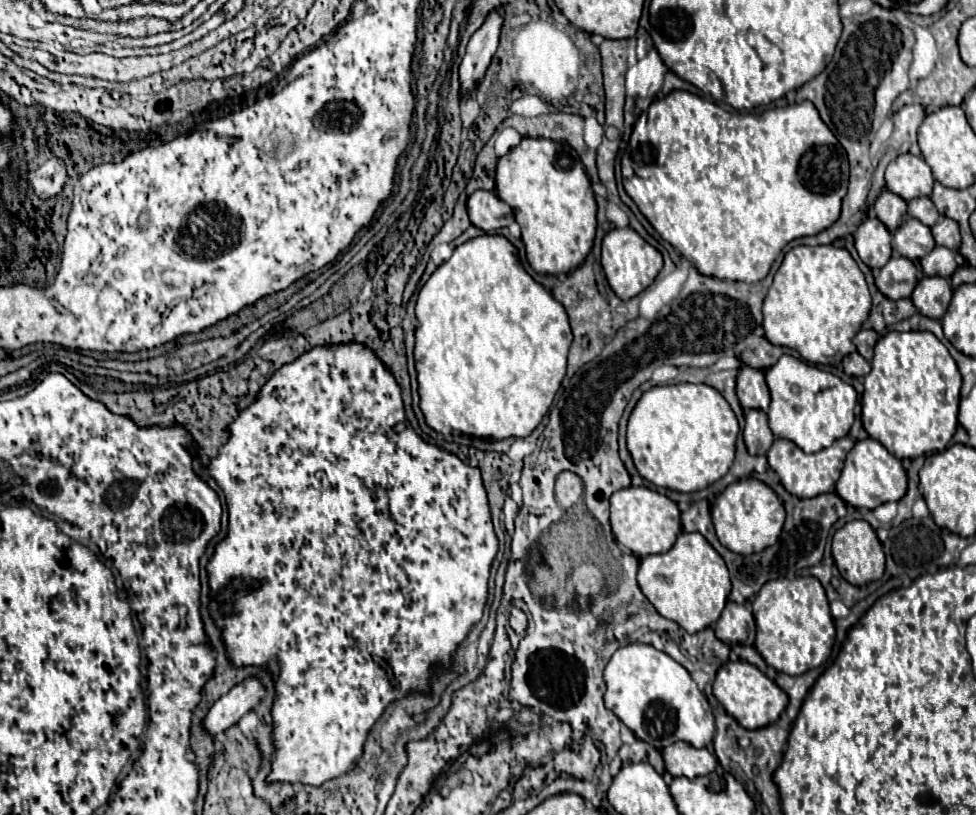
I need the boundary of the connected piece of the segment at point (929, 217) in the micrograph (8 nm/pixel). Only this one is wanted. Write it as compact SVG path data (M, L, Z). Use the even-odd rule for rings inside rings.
M916 197L916 199L908 201L908 213L912 217L916 217L918 221L926 223L928 227L932 227L940 217L940 213L934 207L934 203L930 201L930 197Z

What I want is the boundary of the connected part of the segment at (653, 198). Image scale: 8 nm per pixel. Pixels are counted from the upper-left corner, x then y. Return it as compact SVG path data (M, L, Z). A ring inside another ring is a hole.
M672 91L664 99L654 101L648 110L638 117L628 142L628 150L635 150L642 143L648 143L648 147L650 147L650 149L646 149L646 157L632 157L626 153L621 159L622 185L624 185L626 193L632 197L632 201L636 203L636 207L640 209L640 213L656 229L656 233L664 241L668 241L678 253L682 253L706 277L758 283L768 275L776 255L782 251L782 247L786 243L790 243L796 237L816 235L816 233L828 229L840 217L840 201L846 195L846 187L848 187L846 151L838 143L838 139L832 135L832 131L824 125L816 107L810 101L768 109L766 115L752 115L752 113L728 113L722 107L718 107L716 103L706 101L688 91Z

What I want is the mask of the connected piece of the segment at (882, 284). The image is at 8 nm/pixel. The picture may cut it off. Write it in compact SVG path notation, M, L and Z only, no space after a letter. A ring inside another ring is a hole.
M892 257L876 275L876 287L888 299L910 297L916 287L916 267L906 257Z

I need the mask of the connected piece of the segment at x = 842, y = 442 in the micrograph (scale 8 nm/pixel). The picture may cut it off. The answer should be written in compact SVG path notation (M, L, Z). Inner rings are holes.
M842 437L838 441L834 441L830 447L816 451L816 453L804 453L798 445L794 445L788 439L776 439L774 445L768 451L768 463L770 467L780 475L782 485L786 487L788 493L796 495L796 497L814 497L820 493L830 493L834 491L834 485L840 477L846 453L854 447L854 439L852 437Z

